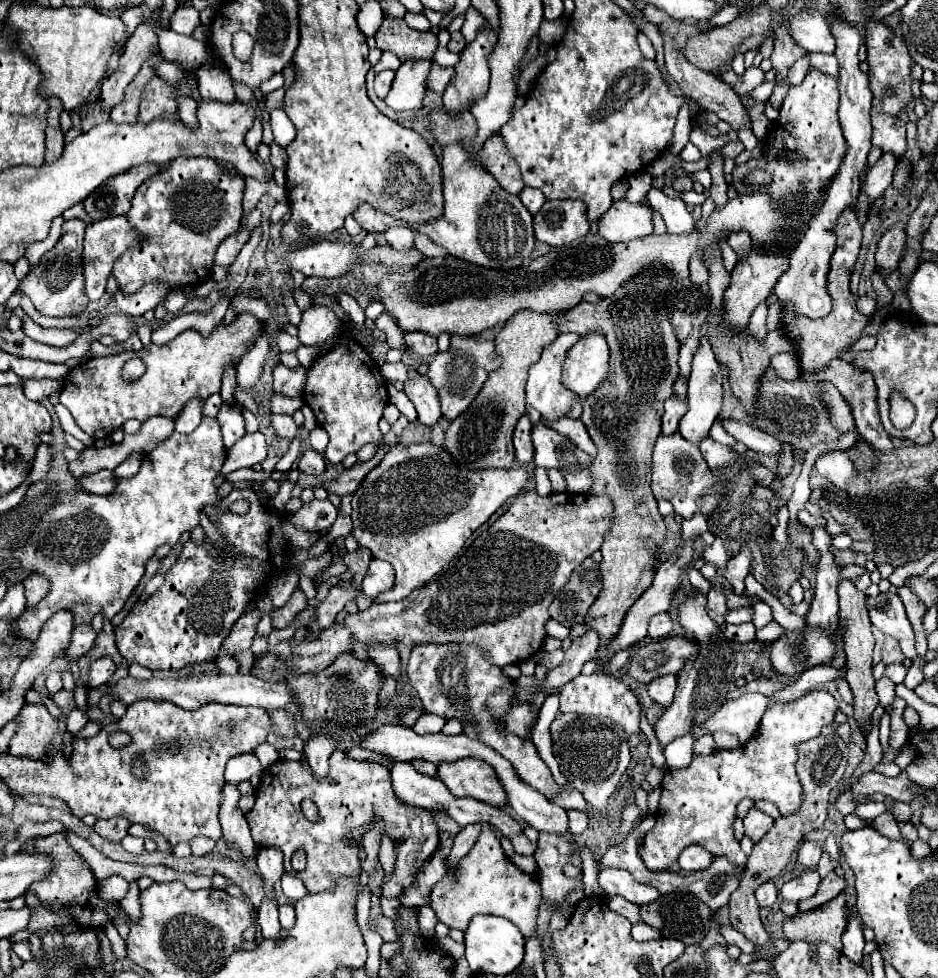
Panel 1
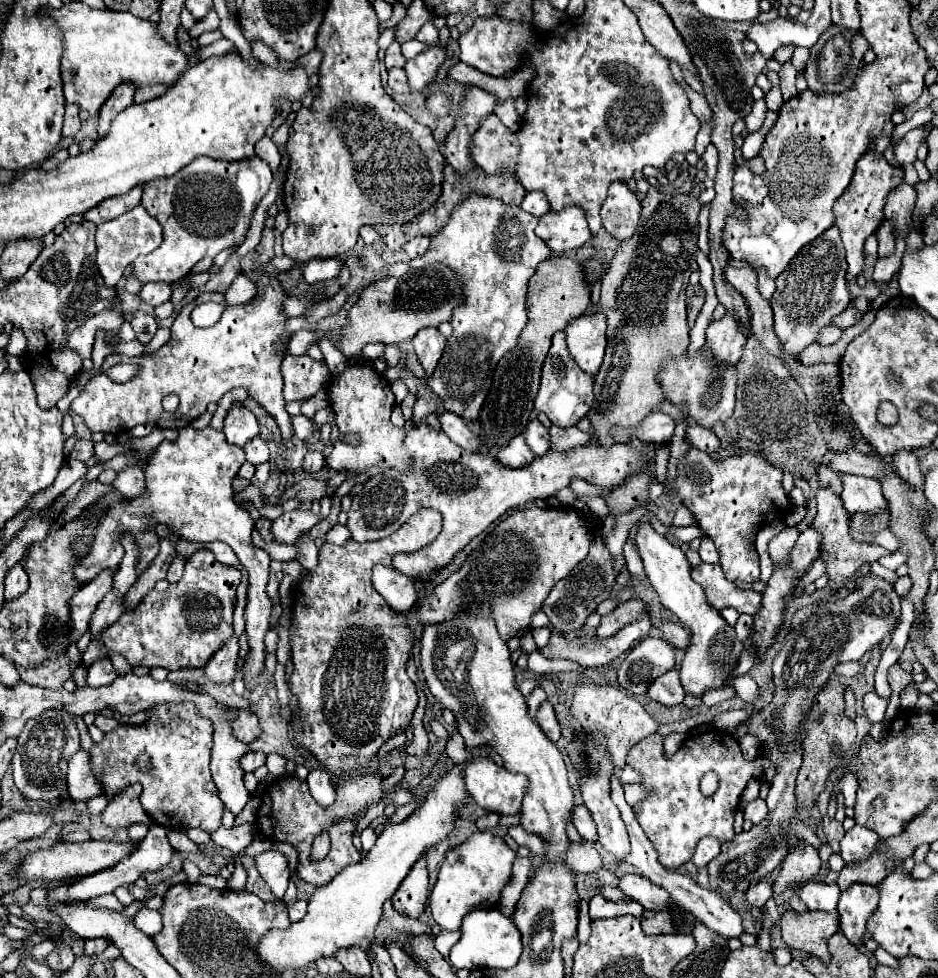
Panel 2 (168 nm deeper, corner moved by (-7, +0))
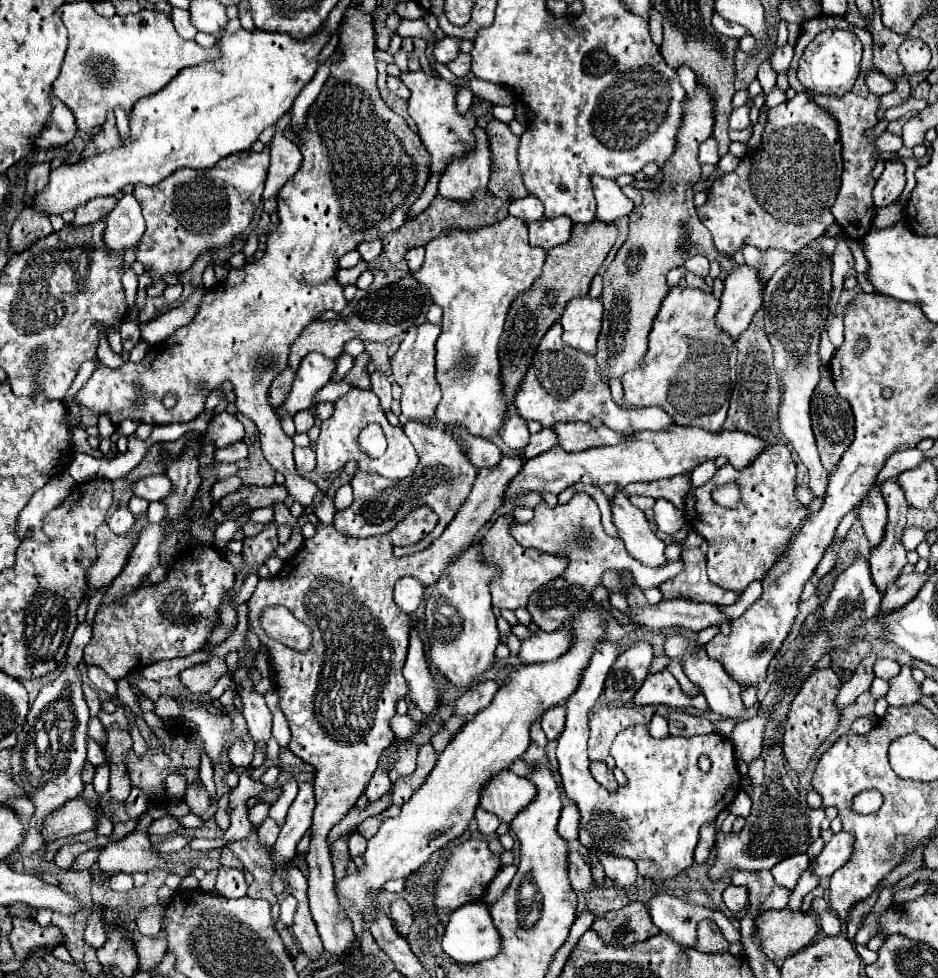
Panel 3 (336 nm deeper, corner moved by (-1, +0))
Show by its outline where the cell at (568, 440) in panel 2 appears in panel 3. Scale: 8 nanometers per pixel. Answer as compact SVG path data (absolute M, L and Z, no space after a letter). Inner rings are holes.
M543 429L543 431L531 435L529 445L525 445L525 449L521 449L519 455L525 457L525 459L531 459L531 457L537 457L537 455L549 451L553 445L557 445L555 433L551 429Z

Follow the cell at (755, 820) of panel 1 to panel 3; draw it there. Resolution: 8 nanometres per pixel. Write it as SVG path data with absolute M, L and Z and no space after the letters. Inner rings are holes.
M739 791L737 797L733 799L733 803L729 805L729 813L733 815L741 815L741 817L747 817L751 811L751 797L745 793L745 791Z

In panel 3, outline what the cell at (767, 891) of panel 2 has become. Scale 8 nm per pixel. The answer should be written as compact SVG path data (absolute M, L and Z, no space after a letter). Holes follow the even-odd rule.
M729 885L723 891L723 901L725 901L725 905L727 905L727 909L731 913L737 913L737 911L741 911L747 905L747 889L745 887Z

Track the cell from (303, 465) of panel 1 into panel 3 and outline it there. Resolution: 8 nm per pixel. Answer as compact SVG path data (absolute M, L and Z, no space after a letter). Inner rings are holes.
M295 447L293 459L295 459L295 467L299 475L305 475L315 469L315 453L311 447Z

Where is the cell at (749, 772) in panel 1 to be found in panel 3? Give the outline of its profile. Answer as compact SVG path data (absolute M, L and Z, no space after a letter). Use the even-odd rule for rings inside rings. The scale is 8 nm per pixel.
M603 641L591 657L589 667L583 671L579 689L565 703L567 723L557 739L561 787L579 809L579 841L591 855L607 851L617 857L633 859L641 877L667 881L677 877L679 869L693 865L699 827L715 821L715 817L731 805L741 789L741 775L735 765L731 741L723 735L697 735L689 739L669 735L665 739L655 739L649 735L647 725L637 725L621 731L611 745L611 755L625 773L627 785L619 785L615 793L601 787L589 773L588 715L601 697L605 677L619 653L621 645L617 641ZM701 753L711 759L709 773L697 767Z

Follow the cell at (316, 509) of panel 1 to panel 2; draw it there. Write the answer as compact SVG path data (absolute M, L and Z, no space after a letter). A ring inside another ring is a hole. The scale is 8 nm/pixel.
M297 509L297 511L289 511L289 513L283 513L281 517L277 517L273 521L271 533L277 543L295 543L295 539L299 539L299 535L307 533L319 521L323 521L321 513L313 513L309 509L305 509L305 511Z

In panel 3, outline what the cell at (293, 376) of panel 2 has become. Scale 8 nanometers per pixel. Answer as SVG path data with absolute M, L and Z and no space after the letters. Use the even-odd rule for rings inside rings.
M283 369L283 371L273 379L273 383L271 383L271 387L269 387L269 403L271 403L273 407L279 407L279 405L285 401L285 397L289 395L289 389L291 389L293 379L295 379L295 371L289 371L289 369Z

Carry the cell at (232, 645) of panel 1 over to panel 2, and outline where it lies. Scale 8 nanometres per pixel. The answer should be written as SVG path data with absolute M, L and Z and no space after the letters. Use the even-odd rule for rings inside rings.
M233 635L205 665L205 675L213 679L215 683L231 683L237 673L239 663L239 641L237 635Z

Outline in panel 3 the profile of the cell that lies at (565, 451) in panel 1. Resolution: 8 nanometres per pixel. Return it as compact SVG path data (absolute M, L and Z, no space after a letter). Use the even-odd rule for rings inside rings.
M511 413L501 429L501 439L509 449L523 449L529 443L529 429L527 429L527 421L521 419L517 413Z

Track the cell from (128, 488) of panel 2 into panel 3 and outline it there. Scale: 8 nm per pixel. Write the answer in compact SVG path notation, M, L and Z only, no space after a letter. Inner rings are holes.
M149 475L135 483L133 493L145 497L147 501L163 501L173 493L173 483L167 475Z

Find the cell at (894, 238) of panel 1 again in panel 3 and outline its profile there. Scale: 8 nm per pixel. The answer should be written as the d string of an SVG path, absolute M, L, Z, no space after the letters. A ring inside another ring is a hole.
M899 159L885 161L885 171L877 179L873 189L875 207L887 207L895 203L905 187L905 165Z

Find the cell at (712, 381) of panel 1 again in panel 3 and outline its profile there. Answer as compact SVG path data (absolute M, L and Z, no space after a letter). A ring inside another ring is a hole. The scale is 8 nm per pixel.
M747 263L735 265L733 271L725 277L725 289L721 297L721 309L717 313L717 327L723 333L729 333L731 339L737 339L751 317L763 303L765 281L761 275Z

